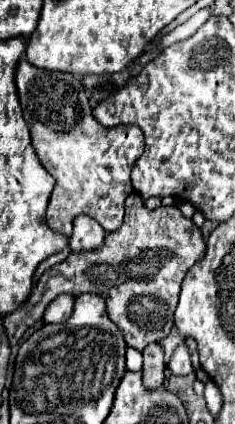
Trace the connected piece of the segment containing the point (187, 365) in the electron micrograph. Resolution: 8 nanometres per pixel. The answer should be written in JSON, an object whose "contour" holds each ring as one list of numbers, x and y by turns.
{"contour":[[181,344,181,346,173,352,167,368,169,368,169,372,175,374,175,376,187,376,187,374,195,372,195,368,191,366,191,358,189,358,189,352,187,352,185,344]]}

